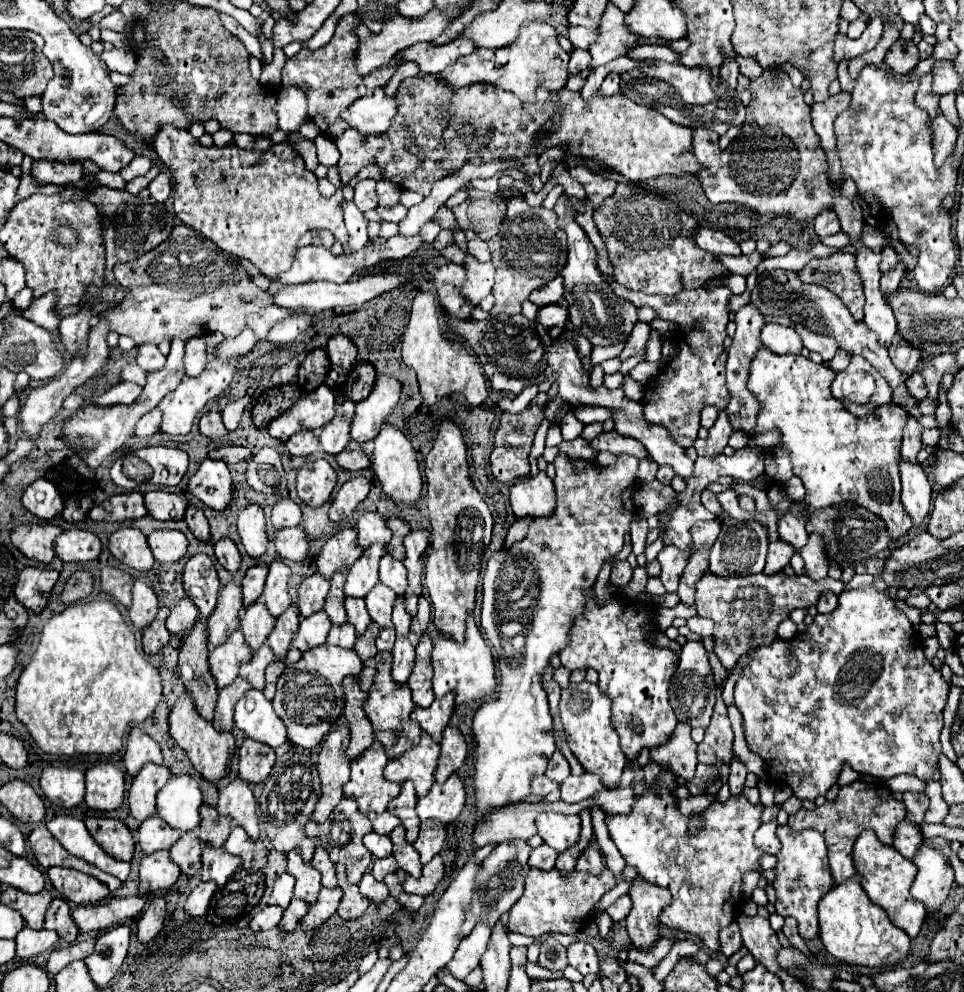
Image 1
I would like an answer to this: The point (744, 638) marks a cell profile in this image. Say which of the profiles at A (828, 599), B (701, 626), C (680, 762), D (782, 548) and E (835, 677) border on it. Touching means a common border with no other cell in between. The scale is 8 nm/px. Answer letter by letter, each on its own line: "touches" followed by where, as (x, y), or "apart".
A: touches (823, 593)
B: touches (711, 621)
C: apart
D: touches (772, 573)
E: touches (767, 644)

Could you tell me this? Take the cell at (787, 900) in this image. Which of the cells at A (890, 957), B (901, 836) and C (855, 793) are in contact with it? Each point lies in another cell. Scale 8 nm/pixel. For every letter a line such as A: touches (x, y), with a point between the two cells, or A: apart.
A: touches (816, 910)
B: apart
C: touches (825, 845)

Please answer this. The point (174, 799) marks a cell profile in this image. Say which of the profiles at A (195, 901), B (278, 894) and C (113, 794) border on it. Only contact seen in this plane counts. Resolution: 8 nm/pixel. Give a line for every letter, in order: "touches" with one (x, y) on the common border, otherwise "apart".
A: apart
B: apart
C: apart

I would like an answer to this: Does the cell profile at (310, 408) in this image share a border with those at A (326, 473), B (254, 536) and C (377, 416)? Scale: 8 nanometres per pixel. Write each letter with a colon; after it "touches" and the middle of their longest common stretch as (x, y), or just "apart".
A: apart
B: apart
C: apart

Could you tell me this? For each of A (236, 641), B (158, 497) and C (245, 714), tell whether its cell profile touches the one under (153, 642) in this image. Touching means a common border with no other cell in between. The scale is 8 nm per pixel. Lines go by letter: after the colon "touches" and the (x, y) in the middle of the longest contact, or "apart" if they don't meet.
A: apart
B: apart
C: apart

